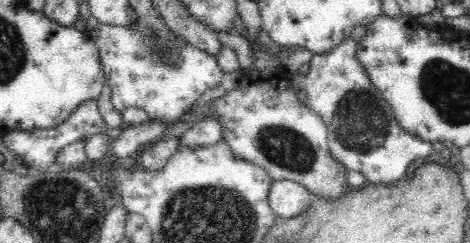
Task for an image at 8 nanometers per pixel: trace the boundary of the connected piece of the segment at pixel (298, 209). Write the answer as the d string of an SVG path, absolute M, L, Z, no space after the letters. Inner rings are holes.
M274 181L268 200L278 217L287 219L302 214L310 206L310 191L294 181Z

